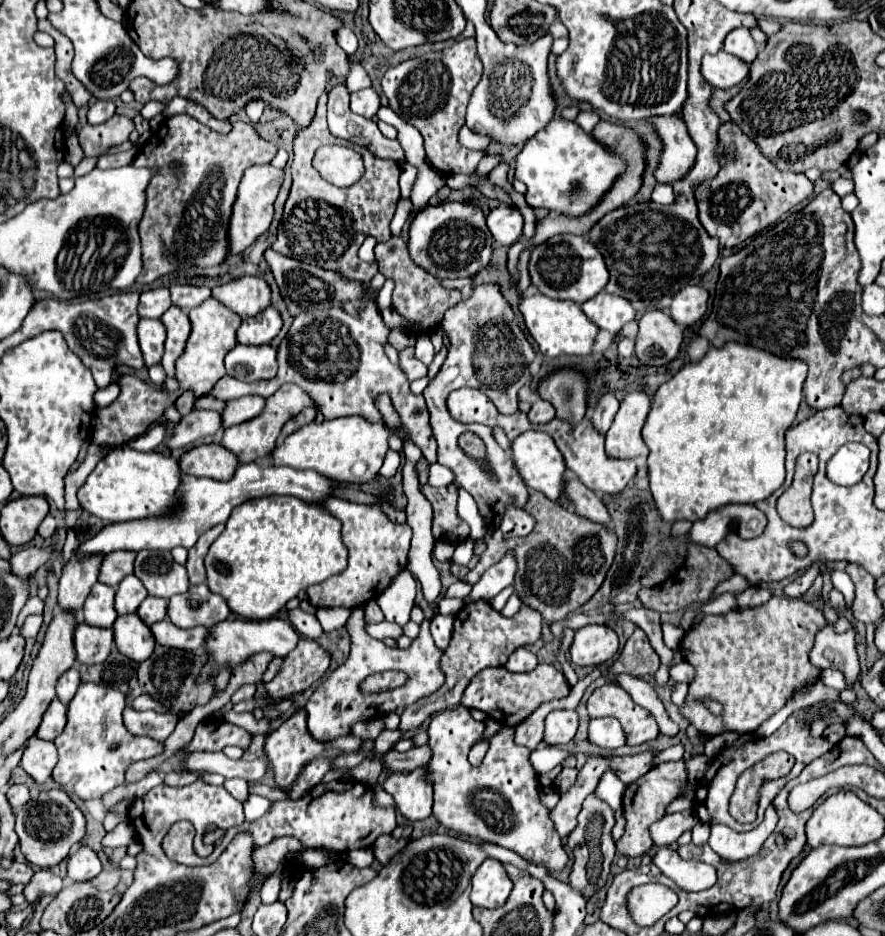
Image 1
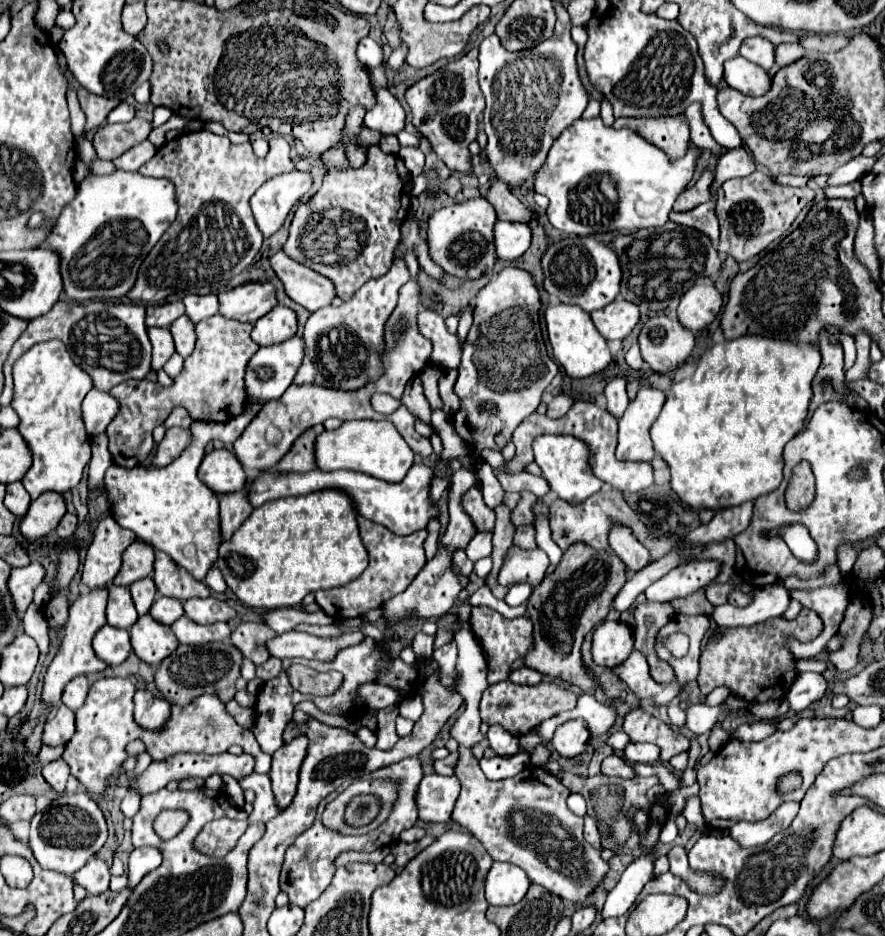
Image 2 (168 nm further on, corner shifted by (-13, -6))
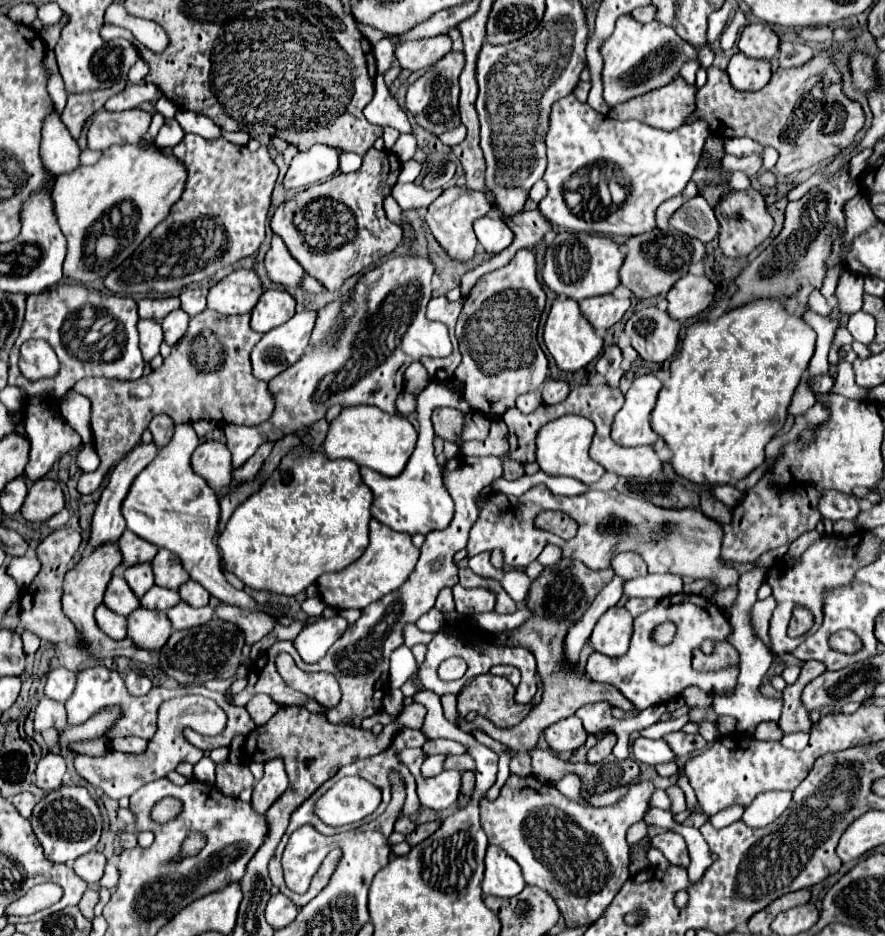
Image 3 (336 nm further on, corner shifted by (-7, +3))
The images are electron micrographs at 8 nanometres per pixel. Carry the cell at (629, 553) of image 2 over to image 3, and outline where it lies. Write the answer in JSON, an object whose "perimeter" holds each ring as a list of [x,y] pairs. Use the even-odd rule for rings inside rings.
{"perimeter":[[[624,552],[624,554],[618,554],[614,560],[612,560],[612,570],[630,580],[630,578],[638,578],[638,576],[644,576],[646,574],[646,564],[644,560],[634,554],[634,552]]]}

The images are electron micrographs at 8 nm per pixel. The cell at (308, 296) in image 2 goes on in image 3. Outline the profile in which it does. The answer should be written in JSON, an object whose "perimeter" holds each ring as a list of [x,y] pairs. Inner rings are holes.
{"perimeter":[[[272,236],[272,246],[266,252],[266,270],[270,280],[282,286],[300,286],[300,278],[306,274],[290,252],[286,252],[286,246],[278,236]]]}

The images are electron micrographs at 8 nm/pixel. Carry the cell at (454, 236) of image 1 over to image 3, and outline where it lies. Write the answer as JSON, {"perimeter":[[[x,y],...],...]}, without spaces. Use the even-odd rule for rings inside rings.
{"perimeter":[[[452,186],[452,188],[446,188],[430,206],[428,206],[428,212],[426,212],[426,224],[430,228],[430,232],[434,234],[434,238],[440,242],[440,246],[454,258],[454,260],[460,260],[460,262],[466,262],[474,256],[474,250],[476,250],[476,236],[474,236],[474,230],[472,230],[472,222],[486,216],[490,212],[490,200],[486,194],[482,192],[474,192],[466,186]]]}

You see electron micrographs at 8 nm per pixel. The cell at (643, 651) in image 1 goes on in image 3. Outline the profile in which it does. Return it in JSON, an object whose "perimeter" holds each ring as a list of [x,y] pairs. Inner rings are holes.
{"perimeter":[[[630,598],[630,600],[624,604],[624,608],[636,618],[636,616],[640,616],[642,612],[650,610],[656,602],[658,602],[658,600],[652,600],[652,598]]]}

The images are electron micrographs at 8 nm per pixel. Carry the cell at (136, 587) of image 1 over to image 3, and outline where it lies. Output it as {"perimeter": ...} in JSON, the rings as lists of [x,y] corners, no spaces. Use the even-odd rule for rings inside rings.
{"perimeter":[[[134,564],[124,570],[124,580],[128,586],[134,590],[134,594],[140,598],[150,586],[154,586],[154,574],[152,574],[152,564]]]}

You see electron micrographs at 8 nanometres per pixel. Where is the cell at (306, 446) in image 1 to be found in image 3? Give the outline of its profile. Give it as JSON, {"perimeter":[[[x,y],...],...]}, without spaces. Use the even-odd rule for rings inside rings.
{"perimeter":[[[354,406],[344,408],[336,420],[330,422],[330,430],[324,440],[324,452],[328,458],[350,458],[360,466],[376,470],[384,476],[398,476],[416,446],[416,428],[402,414],[386,414],[380,408]]]}

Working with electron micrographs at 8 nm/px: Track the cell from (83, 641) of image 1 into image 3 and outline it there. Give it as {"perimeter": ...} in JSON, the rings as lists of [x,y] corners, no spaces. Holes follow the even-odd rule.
{"perimeter":[[[100,604],[96,608],[96,622],[102,632],[106,632],[114,640],[126,638],[126,616],[120,616],[106,608],[106,604]]]}

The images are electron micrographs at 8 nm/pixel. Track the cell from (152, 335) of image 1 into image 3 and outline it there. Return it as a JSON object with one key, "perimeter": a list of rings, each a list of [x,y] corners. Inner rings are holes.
{"perimeter":[[[140,320],[138,334],[140,334],[140,352],[144,360],[150,362],[154,356],[158,356],[158,348],[162,344],[162,328],[154,320]]]}

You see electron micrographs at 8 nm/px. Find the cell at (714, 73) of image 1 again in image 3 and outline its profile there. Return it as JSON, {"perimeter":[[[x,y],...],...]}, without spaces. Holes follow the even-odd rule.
{"perimeter":[[[742,52],[732,56],[726,72],[730,76],[732,86],[736,90],[742,90],[742,92],[754,92],[754,90],[764,88],[772,76],[770,62],[746,58]]]}

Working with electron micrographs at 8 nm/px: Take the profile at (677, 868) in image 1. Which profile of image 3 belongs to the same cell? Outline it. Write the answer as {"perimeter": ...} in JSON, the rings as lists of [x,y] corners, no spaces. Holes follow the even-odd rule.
{"perimeter":[[[662,832],[662,834],[652,838],[652,846],[662,850],[664,856],[670,860],[670,864],[688,868],[690,856],[688,856],[686,842],[684,842],[684,838],[680,834],[676,834],[676,832]]]}

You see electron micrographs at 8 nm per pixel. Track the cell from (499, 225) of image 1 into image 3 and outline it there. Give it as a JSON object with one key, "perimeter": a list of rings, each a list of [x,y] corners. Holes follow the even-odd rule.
{"perimeter":[[[484,216],[474,222],[474,234],[488,254],[500,254],[514,240],[514,232],[496,216]]]}

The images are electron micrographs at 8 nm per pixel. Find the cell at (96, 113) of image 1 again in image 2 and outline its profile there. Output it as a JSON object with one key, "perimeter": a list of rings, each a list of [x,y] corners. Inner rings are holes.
{"perimeter":[[[120,103],[116,109],[112,109],[110,113],[108,113],[108,123],[126,123],[126,121],[130,121],[130,119],[134,119],[134,113],[136,113],[136,109],[132,107],[132,105],[128,105],[128,103]]]}

